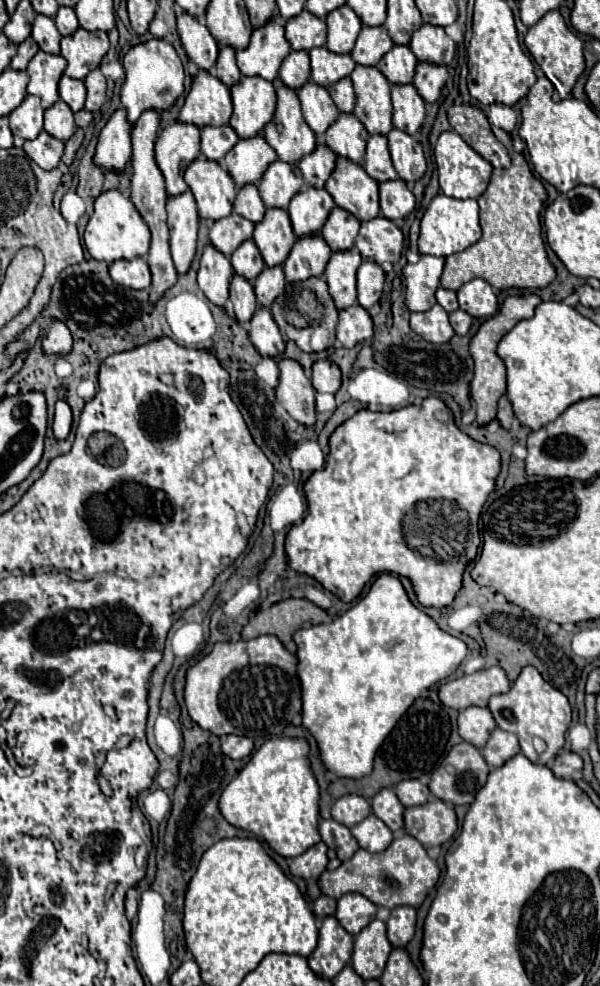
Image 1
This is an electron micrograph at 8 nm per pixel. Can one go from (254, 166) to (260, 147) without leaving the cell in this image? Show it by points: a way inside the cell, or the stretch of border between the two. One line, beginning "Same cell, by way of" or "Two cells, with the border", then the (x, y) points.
Same cell, by way of (252, 164)

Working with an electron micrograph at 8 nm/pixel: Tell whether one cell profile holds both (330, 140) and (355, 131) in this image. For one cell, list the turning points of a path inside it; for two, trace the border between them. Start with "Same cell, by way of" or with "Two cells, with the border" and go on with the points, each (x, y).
Same cell, by way of (352, 135)

